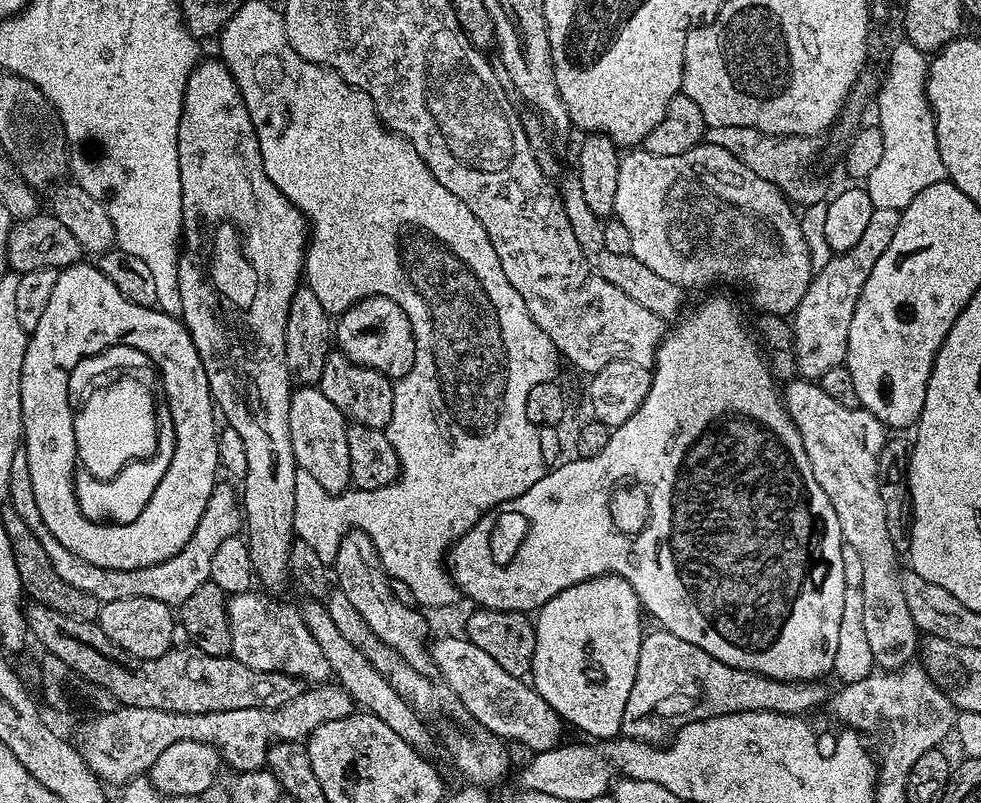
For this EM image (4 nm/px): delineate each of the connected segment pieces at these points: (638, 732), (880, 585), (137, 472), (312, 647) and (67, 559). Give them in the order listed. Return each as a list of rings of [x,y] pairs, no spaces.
[[[655,630],[643,637],[638,650],[638,674],[634,674],[634,690],[630,690],[630,698],[626,698],[626,714],[622,714],[621,733],[629,740],[642,740],[645,742],[660,742],[665,738],[671,737],[682,726],[686,726],[690,722],[698,722],[699,720],[708,720],[711,716],[721,716],[722,714],[734,714],[735,712],[781,712],[787,716],[798,716],[808,714],[811,708],[816,708],[820,703],[825,703],[826,692],[824,696],[823,683],[809,682],[807,680],[775,680],[769,676],[759,676],[756,672],[747,672],[741,668],[734,666],[726,666],[726,662],[718,662],[718,658],[714,658],[710,654],[706,654],[706,650],[698,650],[698,646],[694,646],[690,642],[682,642],[682,638],[678,638],[672,632],[663,630]]]
[[[797,378],[787,381],[782,388],[784,408],[790,414],[794,426],[802,434],[802,446],[806,450],[806,458],[810,458],[810,466],[814,470],[814,478],[818,478],[818,486],[826,490],[830,498],[830,506],[834,506],[834,514],[838,514],[838,526],[844,535],[845,544],[854,546],[862,558],[862,623],[865,624],[866,638],[870,641],[870,654],[873,661],[881,669],[895,670],[913,663],[922,639],[917,631],[913,615],[906,606],[905,595],[902,592],[900,576],[901,566],[896,565],[898,553],[890,538],[890,530],[886,522],[886,506],[882,506],[880,493],[880,455],[884,449],[886,429],[874,414],[862,407],[843,404],[835,400],[819,383],[807,378]]]
[[[160,400],[156,405],[156,420],[158,428],[158,442],[154,453],[149,459],[135,460],[120,470],[119,474],[110,480],[100,480],[91,473],[82,470],[74,478],[75,492],[78,498],[79,509],[88,520],[116,524],[129,524],[137,520],[142,514],[146,503],[153,497],[154,490],[162,480],[170,462],[173,461],[176,449],[176,431],[174,430],[173,414],[169,404]]]
[[[256,590],[229,597],[230,654],[252,670],[286,673],[306,682],[327,681],[330,676],[328,663],[322,658],[318,642],[314,642],[310,630],[306,629],[299,607],[285,610],[272,600],[275,599],[267,593]]]
[[[20,447],[14,454],[14,463],[10,465],[10,494],[7,503],[14,510],[18,510],[22,522],[30,526],[34,538],[42,542],[42,550],[50,558],[54,570],[58,570],[58,578],[62,582],[70,582],[70,586],[75,586],[78,590],[86,590],[86,594],[94,594],[101,604],[106,602],[118,602],[122,598],[158,598],[158,602],[166,602],[173,606],[179,606],[210,580],[210,561],[218,550],[221,542],[226,542],[226,538],[237,535],[242,528],[242,500],[231,488],[231,483],[217,483],[215,490],[212,492],[210,502],[206,502],[206,510],[202,518],[198,518],[198,526],[178,554],[174,558],[166,558],[166,562],[155,564],[154,566],[142,566],[138,570],[106,570],[102,566],[94,566],[78,554],[70,554],[50,530],[46,530],[46,522],[42,522],[42,514],[38,514],[38,502],[34,502],[34,489],[30,486],[30,466],[26,466],[26,450]]]

